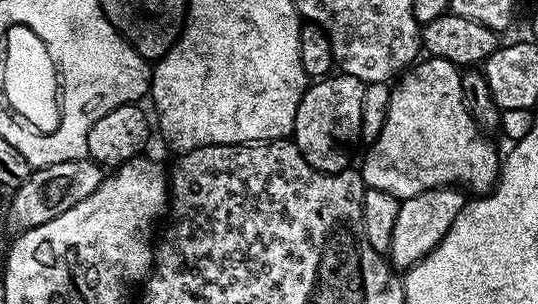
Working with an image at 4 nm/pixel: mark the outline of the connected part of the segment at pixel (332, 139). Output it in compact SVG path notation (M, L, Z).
M346 74L335 75L316 79L304 92L295 115L293 143L301 150L305 162L322 172L342 172L352 163L351 151L361 140L361 102L367 85Z

